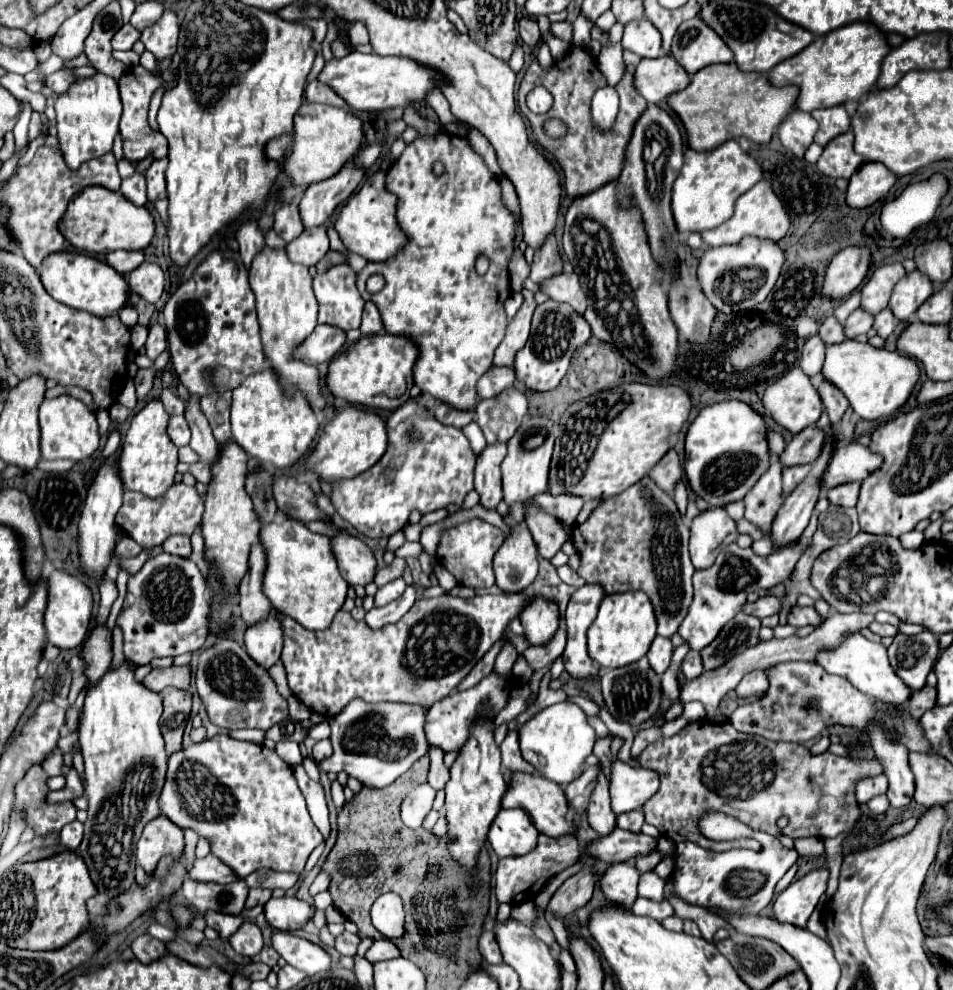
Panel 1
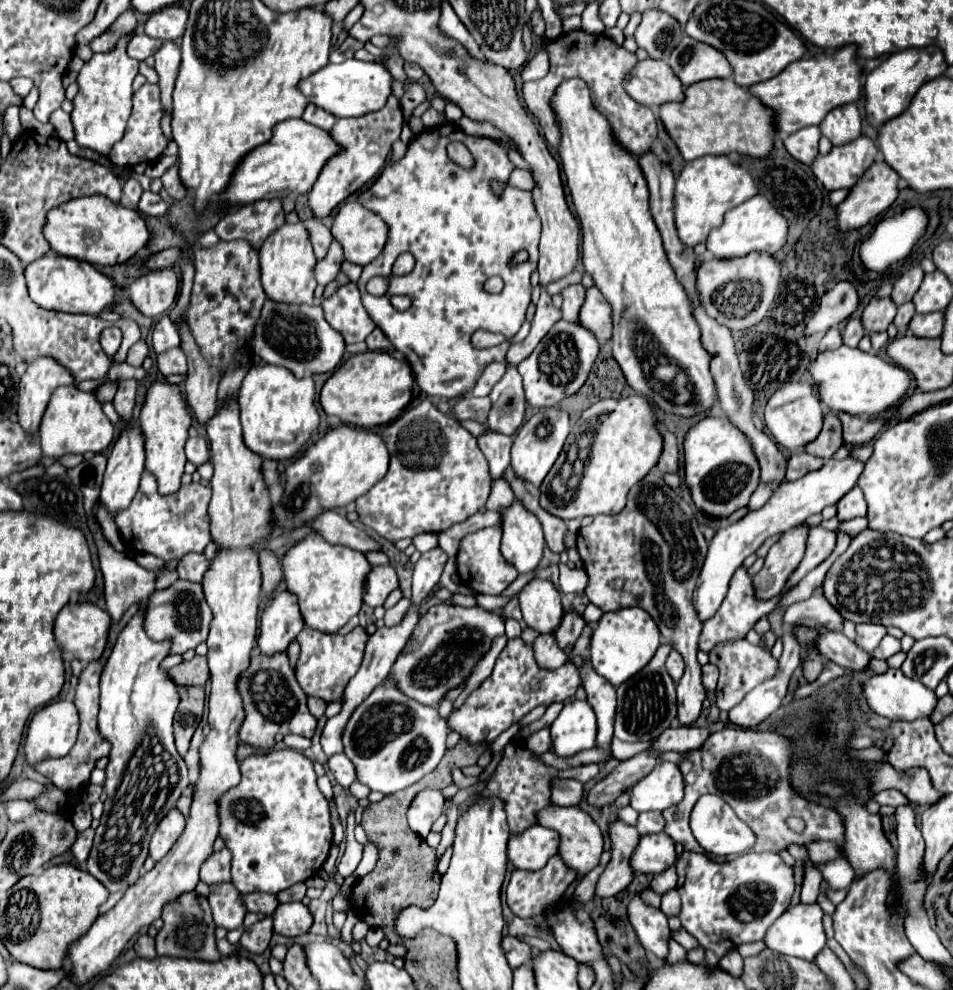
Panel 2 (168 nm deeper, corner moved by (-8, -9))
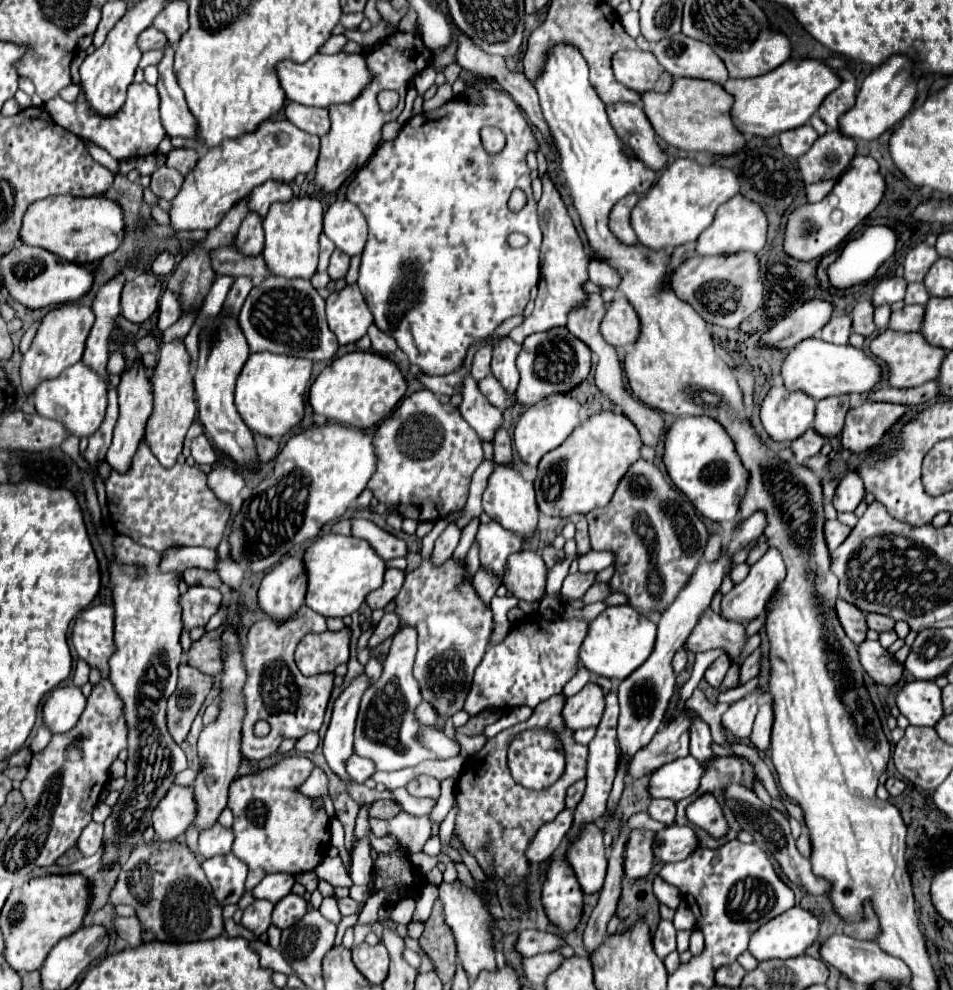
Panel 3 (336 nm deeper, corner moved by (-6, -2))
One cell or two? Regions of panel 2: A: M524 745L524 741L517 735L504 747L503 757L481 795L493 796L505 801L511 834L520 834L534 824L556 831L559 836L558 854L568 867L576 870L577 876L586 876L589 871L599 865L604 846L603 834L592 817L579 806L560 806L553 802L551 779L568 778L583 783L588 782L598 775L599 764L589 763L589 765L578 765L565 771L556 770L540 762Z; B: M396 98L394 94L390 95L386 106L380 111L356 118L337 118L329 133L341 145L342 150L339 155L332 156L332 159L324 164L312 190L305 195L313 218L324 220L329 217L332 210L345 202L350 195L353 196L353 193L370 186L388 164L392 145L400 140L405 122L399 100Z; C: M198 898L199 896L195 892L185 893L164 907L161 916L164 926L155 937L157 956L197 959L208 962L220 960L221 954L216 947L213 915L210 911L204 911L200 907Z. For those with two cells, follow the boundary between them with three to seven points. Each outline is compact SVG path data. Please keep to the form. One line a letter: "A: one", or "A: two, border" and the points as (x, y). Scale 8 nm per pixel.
A: two, border (552, 802), (534, 814), (536, 823)
B: one
C: one

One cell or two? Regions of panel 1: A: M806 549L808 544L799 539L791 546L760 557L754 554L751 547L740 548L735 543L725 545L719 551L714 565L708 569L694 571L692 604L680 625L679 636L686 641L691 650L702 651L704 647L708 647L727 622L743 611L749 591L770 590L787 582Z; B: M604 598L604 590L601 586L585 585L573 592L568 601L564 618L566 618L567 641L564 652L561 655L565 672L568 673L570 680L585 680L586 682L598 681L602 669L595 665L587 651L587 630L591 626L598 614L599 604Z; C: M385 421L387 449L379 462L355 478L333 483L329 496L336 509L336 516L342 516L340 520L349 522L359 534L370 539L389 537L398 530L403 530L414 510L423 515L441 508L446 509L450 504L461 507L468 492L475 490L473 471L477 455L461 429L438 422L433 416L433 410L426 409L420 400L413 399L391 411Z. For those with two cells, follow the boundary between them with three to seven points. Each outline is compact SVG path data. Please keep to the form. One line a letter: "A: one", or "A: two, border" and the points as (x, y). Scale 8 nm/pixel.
A: one
B: one
C: one

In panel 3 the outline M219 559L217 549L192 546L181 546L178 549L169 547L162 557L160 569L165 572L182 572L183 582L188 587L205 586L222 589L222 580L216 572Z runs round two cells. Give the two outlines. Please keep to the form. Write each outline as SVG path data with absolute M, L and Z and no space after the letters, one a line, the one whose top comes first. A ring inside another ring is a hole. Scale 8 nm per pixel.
M181 546L178 549L169 547L162 557L160 569L165 572L180 571L182 573L190 568L216 571L219 567L219 559L217 549L192 546Z
M190 568L183 573L183 582L188 587L205 586L214 589L222 589L223 583L216 571L202 568Z

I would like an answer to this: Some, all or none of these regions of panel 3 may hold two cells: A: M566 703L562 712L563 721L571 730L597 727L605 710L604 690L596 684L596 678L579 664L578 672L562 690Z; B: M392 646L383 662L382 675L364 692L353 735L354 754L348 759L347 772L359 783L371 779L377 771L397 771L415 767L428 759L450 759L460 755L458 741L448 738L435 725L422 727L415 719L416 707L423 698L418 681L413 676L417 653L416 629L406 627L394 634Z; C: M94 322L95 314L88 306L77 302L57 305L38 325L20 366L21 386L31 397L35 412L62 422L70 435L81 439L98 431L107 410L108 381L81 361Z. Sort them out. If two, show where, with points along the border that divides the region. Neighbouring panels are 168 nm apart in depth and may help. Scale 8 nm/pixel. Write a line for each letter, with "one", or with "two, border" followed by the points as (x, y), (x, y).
A: two, border (593, 678), (576, 693), (567, 698)
B: two, border (355, 753), (369, 758), (377, 770)
C: two, border (80, 361), (75, 361), (58, 375), (43, 380), (33, 390), (31, 397)

